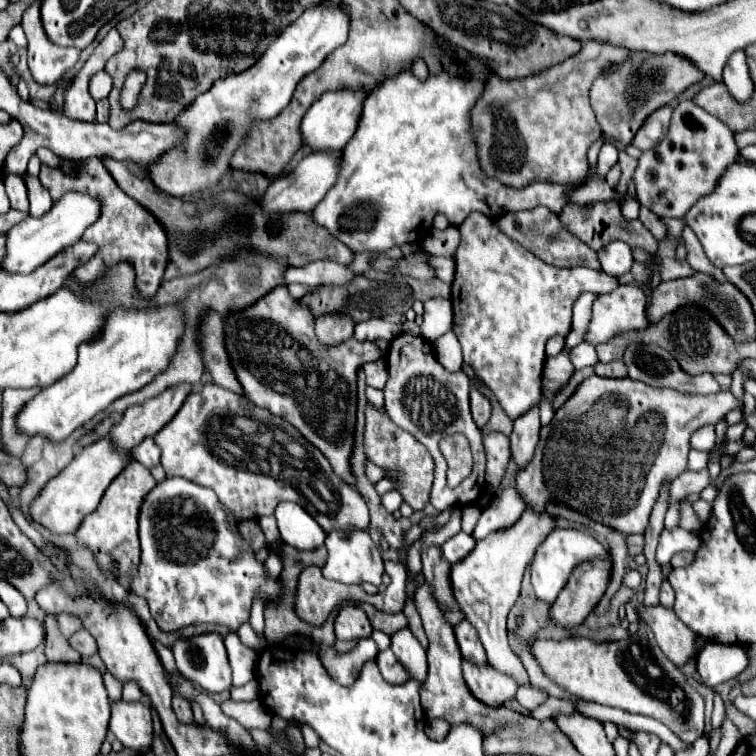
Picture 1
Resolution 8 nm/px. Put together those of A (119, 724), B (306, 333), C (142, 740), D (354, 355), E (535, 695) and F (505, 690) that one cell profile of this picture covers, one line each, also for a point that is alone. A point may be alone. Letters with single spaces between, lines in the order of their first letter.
A C
B D
E
F

